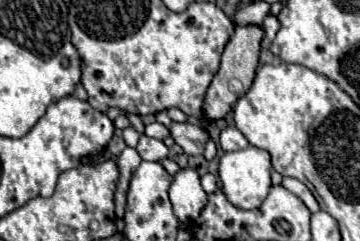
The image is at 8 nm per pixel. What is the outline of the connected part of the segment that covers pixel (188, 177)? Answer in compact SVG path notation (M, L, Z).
M181 168L171 182L169 200L173 204L173 212L183 224L191 224L207 204L207 194L201 188L201 180L197 170Z

